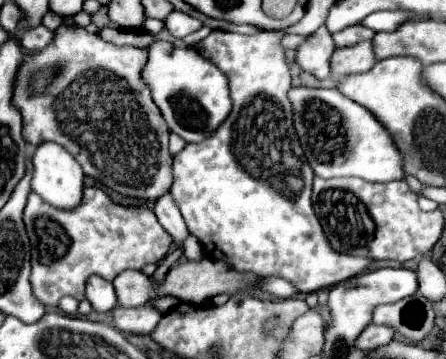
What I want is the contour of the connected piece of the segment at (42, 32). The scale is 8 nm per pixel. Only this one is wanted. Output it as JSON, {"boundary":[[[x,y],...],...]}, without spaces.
{"boundary":[[[38,26],[38,28],[34,28],[34,30],[28,30],[28,32],[24,32],[22,36],[20,36],[20,40],[22,40],[22,46],[30,52],[40,52],[42,48],[46,48],[50,42],[52,42],[52,38],[54,38],[54,32],[52,30],[48,30],[46,26]]]}

